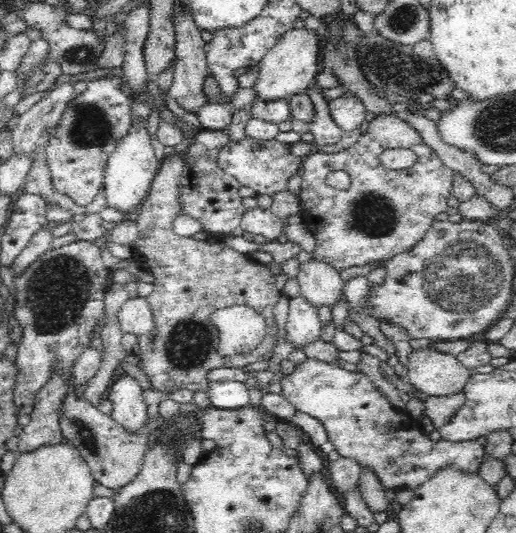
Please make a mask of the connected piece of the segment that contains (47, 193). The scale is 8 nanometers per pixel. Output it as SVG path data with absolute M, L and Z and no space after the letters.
M46 126L42 129L40 146L33 152L31 167L22 185L26 192L31 192L32 194L43 197L46 204L58 204L61 207L70 210L74 215L84 214L85 207L78 206L70 197L60 194L52 186L50 169L46 162L44 147L48 144L50 136L54 134L54 130L56 130L56 127L54 126Z

